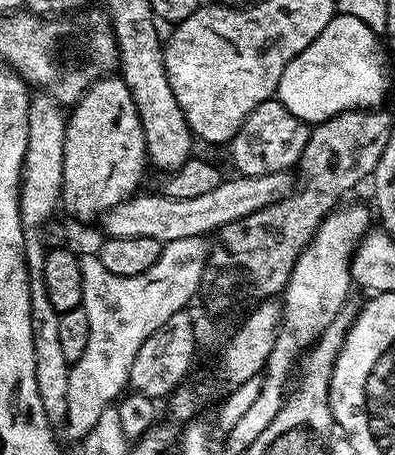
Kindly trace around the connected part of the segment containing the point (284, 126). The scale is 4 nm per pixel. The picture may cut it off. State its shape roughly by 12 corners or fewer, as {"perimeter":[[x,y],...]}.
{"perimeter":[[258,104],[232,137],[235,173],[291,171],[310,126]]}

